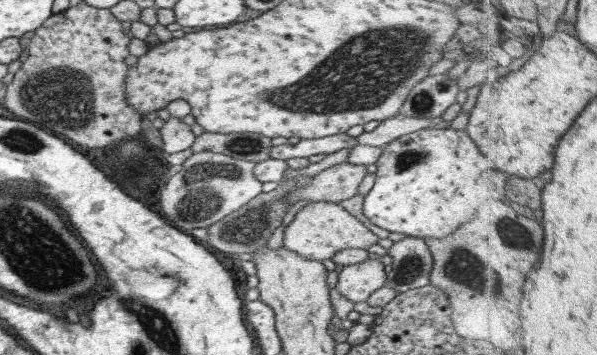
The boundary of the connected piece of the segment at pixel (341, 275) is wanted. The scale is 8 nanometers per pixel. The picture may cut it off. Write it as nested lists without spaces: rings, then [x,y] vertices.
[[[365,259],[345,265],[338,273],[336,289],[350,301],[365,302],[387,280],[385,265],[378,259]]]

